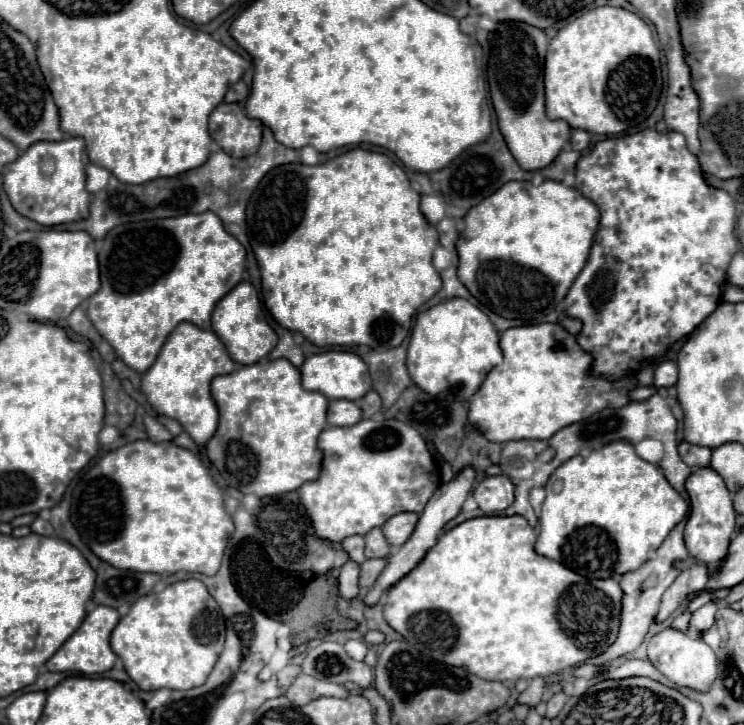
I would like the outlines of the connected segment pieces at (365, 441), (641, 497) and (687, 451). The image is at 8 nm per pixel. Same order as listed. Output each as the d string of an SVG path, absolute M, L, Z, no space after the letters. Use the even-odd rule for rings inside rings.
M368 418L360 420L354 426L328 426L320 438L318 448L322 450L322 470L320 476L312 482L306 482L298 494L300 502L306 508L308 518L312 520L316 536L342 542L354 534L366 534L368 530L382 526L390 516L400 512L422 512L426 502L430 500L432 492L440 484L440 472L436 480L436 466L428 452L424 438L412 430L412 426L400 420L386 420L386 418Z
M612 442L600 450L592 450L588 456L574 456L566 460L550 476L540 514L536 552L564 564L584 578L610 578L614 574L626 574L638 570L648 560L648 554L664 542L668 532L686 516L686 512L688 504L668 484L658 466L642 460L630 442Z
M680 442L678 444L678 452L680 452L680 458L692 468L692 466L708 466L710 464L710 454L712 450L706 448L706 446L696 446L696 444L690 444L690 442Z

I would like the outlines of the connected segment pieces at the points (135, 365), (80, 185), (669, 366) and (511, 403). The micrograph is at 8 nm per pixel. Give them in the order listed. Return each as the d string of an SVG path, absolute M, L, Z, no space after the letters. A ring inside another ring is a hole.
M214 212L116 226L106 234L98 252L102 286L94 296L90 296L86 316L128 368L146 372L154 364L168 334L180 322L192 322L198 328L210 328L214 304L242 280L244 258L244 246L224 230L220 218Z
M64 138L60 142L36 142L18 156L16 162L4 166L4 190L12 206L26 218L56 226L88 216L90 194L84 188L84 140Z
M662 360L658 362L658 366L654 368L654 386L660 388L668 388L668 386L674 386L678 380L678 368L672 360Z
M534 324L534 326L508 328L500 334L500 348L504 352L502 364L488 372L480 390L470 398L470 408L468 408L468 422L490 442L550 438L560 428L580 422L608 406L618 408L618 406L628 404L628 392L636 388L634 376L626 376L618 382L592 378L588 374L592 356L586 354L576 344L576 338L568 334L560 324Z

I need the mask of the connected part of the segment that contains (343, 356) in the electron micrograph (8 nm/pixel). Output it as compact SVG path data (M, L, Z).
M329 350L322 354L312 354L300 366L300 374L302 374L302 386L306 390L322 392L330 400L336 400L336 398L360 400L370 390L370 384L372 384L368 366L362 362L362 358L354 352L344 350Z

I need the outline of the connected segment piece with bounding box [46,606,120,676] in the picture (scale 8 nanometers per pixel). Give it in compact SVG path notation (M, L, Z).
M94 606L80 628L62 644L62 648L46 662L46 668L52 672L78 672L78 674L102 674L114 666L116 654L110 648L110 632L118 624L120 616L110 606Z

